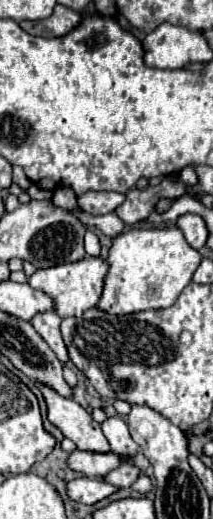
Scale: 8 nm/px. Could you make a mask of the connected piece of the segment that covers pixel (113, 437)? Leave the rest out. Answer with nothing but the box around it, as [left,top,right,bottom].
[102,417,138,459]

